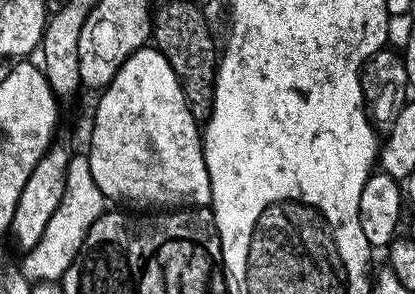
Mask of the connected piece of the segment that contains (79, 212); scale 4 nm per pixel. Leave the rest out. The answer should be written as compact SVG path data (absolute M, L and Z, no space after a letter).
M74 154L73 159L69 162L65 178L65 196L59 201L59 209L55 209L55 217L47 221L47 233L43 233L36 249L28 252L27 259L33 263L39 262L40 259L45 263L57 259L56 274L65 275L71 261L75 261L77 250L83 245L85 235L91 229L91 225L98 217L104 215L106 210L105 194L99 189L99 185L95 185L95 177L91 177L88 154Z

